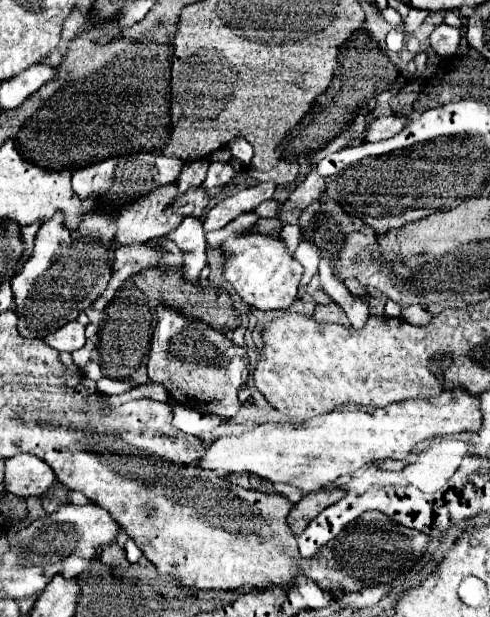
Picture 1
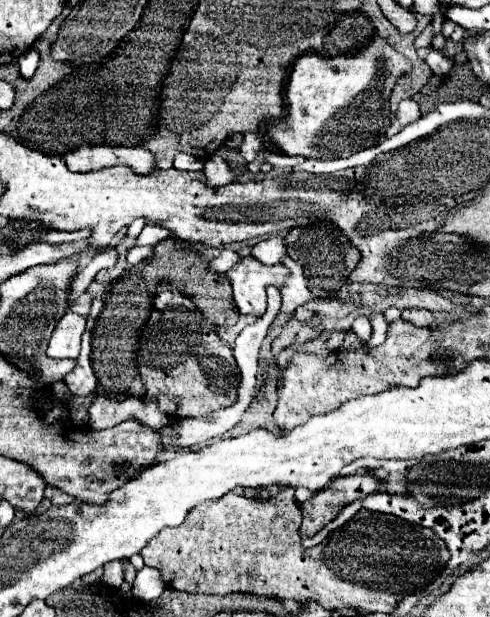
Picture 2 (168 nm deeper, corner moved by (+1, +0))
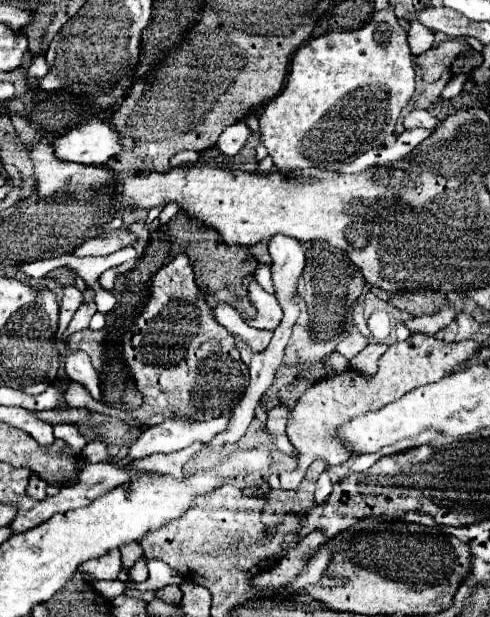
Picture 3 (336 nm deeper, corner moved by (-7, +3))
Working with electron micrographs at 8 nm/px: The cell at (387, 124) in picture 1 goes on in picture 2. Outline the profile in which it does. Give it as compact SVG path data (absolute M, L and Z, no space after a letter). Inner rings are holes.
M405 99L399 106L401 106L401 108L396 114L396 119L398 123L402 123L402 125L408 125L413 121L416 121L418 117L421 116L420 106L413 99ZM402 115L406 115L406 119L404 119Z

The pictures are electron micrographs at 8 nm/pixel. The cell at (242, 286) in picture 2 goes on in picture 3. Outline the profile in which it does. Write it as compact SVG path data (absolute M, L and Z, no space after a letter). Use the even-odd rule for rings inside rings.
M254 280L254 282L250 282L250 300L256 306L258 314L254 320L246 320L246 322L260 330L274 330L282 318L282 308L280 308L276 296L262 290L262 286Z

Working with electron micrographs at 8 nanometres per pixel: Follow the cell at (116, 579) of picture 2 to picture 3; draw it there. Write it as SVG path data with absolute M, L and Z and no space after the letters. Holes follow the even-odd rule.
M134 542L132 544L122 544L120 546L120 552L122 552L122 564L124 564L126 570L134 564L136 558L142 556L142 552L136 552L136 544Z

